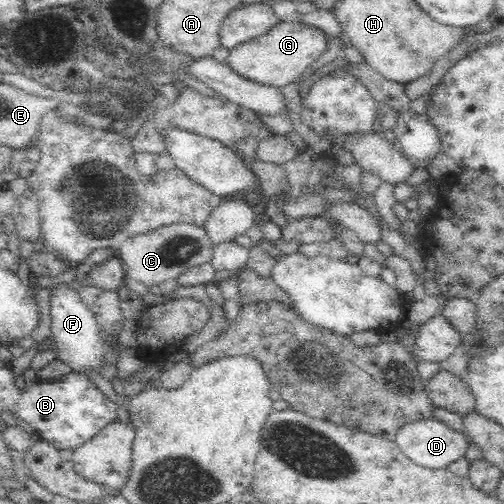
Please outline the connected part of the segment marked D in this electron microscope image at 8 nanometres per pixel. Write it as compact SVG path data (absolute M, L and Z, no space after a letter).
M433 417L402 426L397 430L395 441L412 462L433 469L447 468L455 460L464 457L472 444L470 434L463 427L448 426L446 422Z

